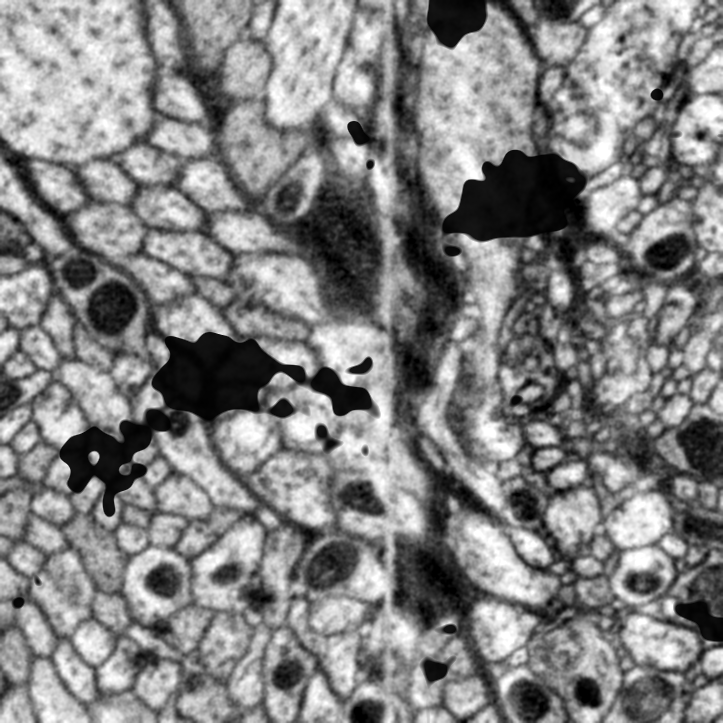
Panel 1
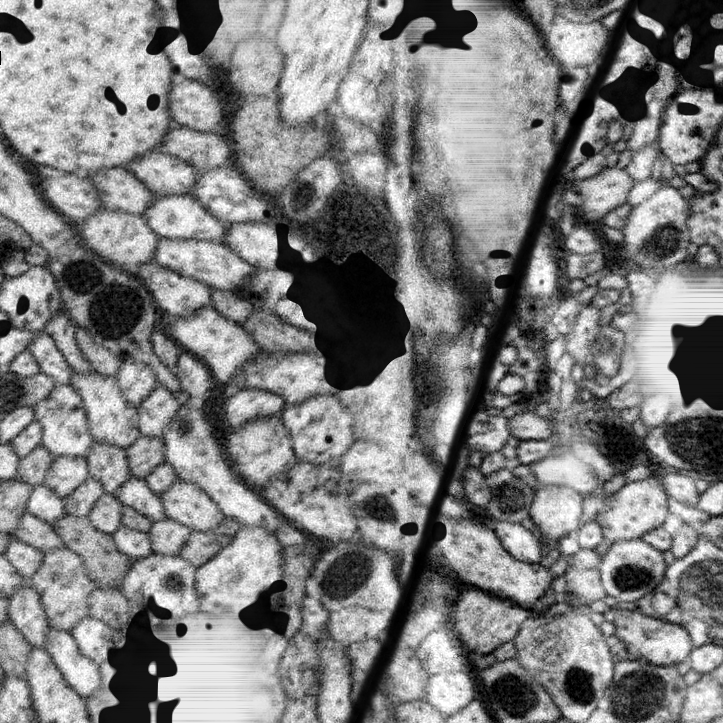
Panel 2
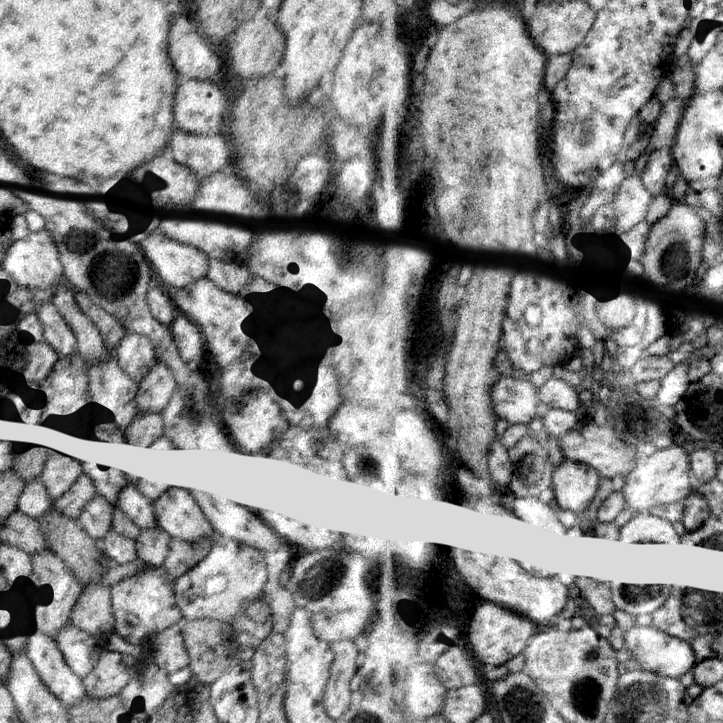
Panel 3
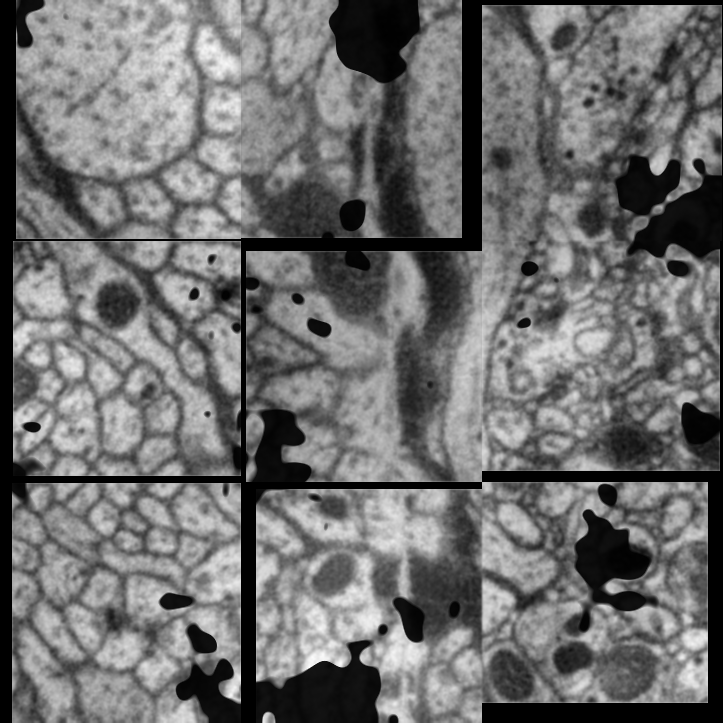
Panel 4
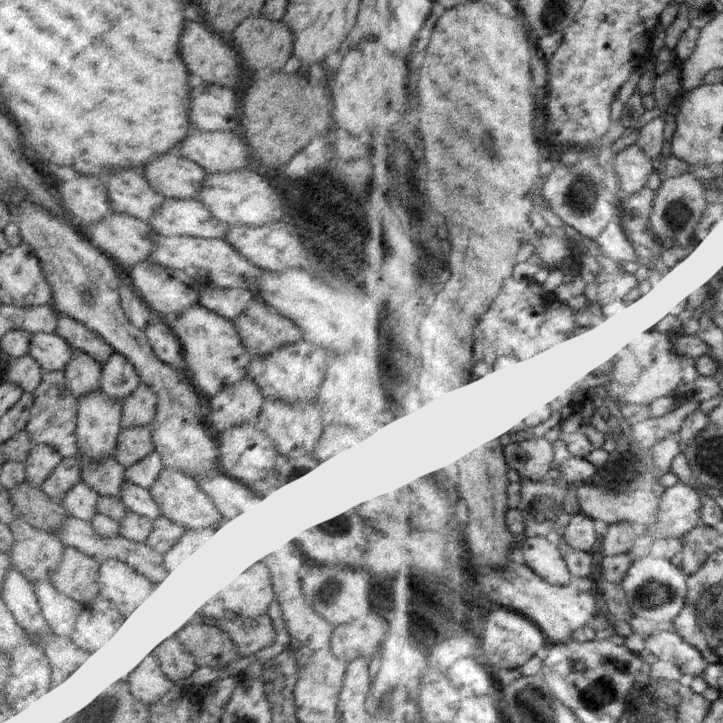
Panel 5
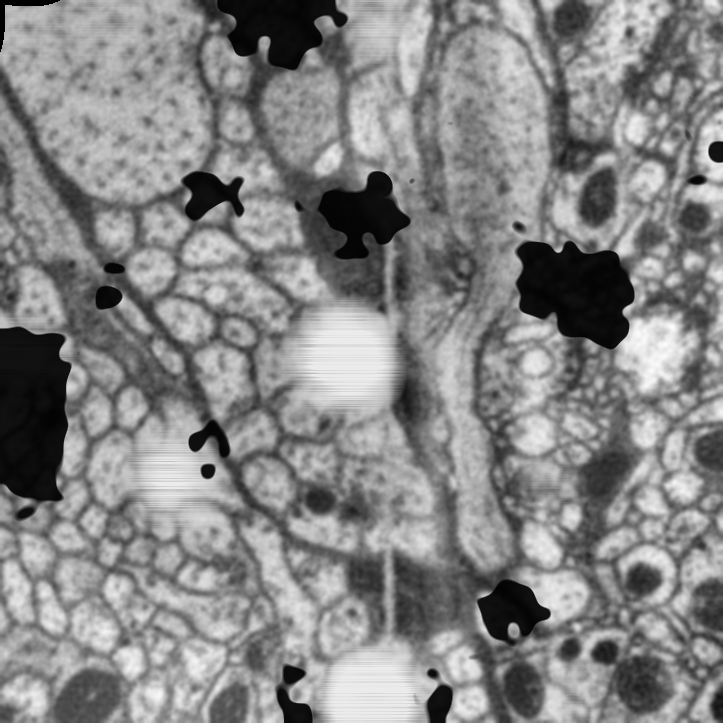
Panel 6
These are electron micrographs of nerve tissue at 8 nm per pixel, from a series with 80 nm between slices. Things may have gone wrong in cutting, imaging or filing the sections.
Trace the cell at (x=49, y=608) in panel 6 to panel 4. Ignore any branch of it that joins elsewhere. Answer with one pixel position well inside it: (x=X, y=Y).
(x=89, y=629)

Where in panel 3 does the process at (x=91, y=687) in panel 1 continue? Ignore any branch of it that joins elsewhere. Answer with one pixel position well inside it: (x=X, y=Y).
(x=42, y=651)

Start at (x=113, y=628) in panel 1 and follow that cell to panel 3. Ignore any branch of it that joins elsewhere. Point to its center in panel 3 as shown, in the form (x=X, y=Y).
(x=93, y=611)

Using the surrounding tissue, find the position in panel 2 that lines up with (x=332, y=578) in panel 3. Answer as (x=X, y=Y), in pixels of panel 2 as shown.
(x=354, y=576)

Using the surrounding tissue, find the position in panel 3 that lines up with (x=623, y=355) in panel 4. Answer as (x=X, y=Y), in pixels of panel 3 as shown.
(x=633, y=327)

